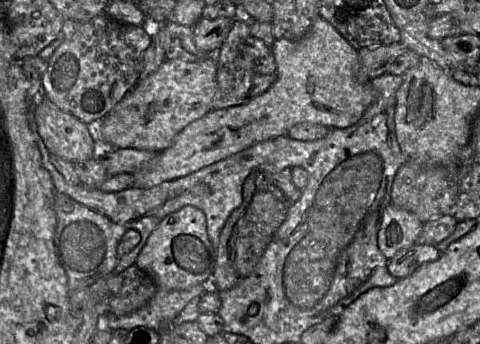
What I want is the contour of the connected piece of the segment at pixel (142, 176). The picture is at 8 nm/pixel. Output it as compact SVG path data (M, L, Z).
M321 17L315 19L301 39L275 40L271 49L277 65L274 84L246 104L211 110L187 125L169 148L132 174L133 187L147 189L185 177L257 143L286 136L297 124L309 123L329 129L351 127L373 102L371 82L358 80L358 51Z

